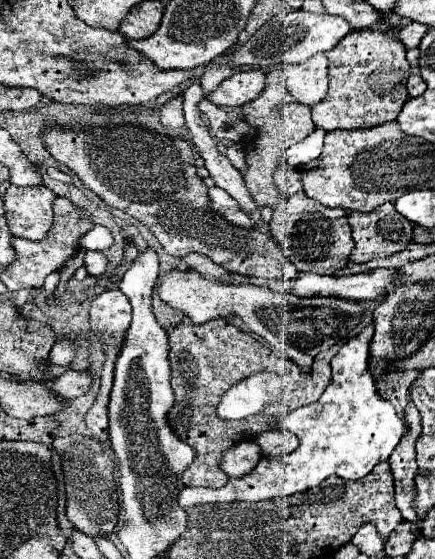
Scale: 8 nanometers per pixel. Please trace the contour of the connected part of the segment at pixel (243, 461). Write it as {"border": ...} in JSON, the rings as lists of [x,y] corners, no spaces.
{"border":[[[253,441],[235,443],[223,457],[223,471],[229,477],[241,477],[249,473],[257,461],[261,459],[261,451]]]}

